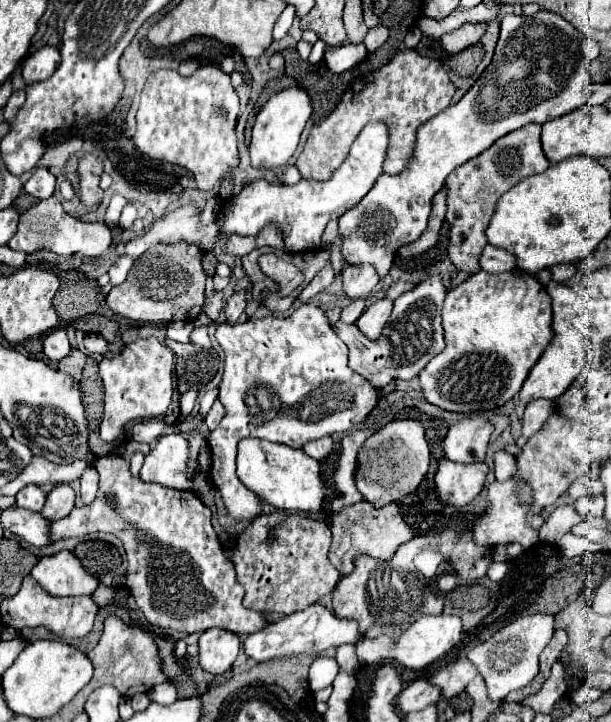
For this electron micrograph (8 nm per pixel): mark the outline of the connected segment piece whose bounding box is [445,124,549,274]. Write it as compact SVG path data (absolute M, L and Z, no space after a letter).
M525 124L525 128L513 130L507 136L499 138L489 146L489 150L481 152L481 156L471 158L469 162L461 164L453 174L447 178L447 222L451 226L451 240L449 240L449 258L451 262L469 274L481 270L479 258L481 250L489 244L485 230L491 222L495 212L497 200L519 184L523 178L545 172L549 168L549 160L545 158L539 142L541 126L539 124Z

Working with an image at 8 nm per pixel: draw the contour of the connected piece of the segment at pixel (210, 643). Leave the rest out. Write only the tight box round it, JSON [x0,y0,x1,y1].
[199,628,239,674]

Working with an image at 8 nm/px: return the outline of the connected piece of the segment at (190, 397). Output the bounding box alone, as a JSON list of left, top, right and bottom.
[181,390,197,416]

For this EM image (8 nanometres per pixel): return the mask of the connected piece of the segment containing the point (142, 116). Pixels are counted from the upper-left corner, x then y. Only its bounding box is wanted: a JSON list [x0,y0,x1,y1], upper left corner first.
[133,66,239,190]

